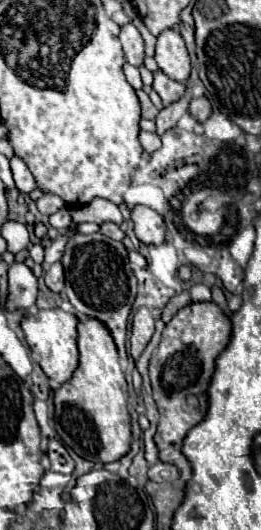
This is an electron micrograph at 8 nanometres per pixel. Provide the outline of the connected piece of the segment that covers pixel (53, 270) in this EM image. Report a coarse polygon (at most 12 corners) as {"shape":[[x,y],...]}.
{"shape":[[51,264],[45,284],[53,292],[63,290],[63,266]]}

